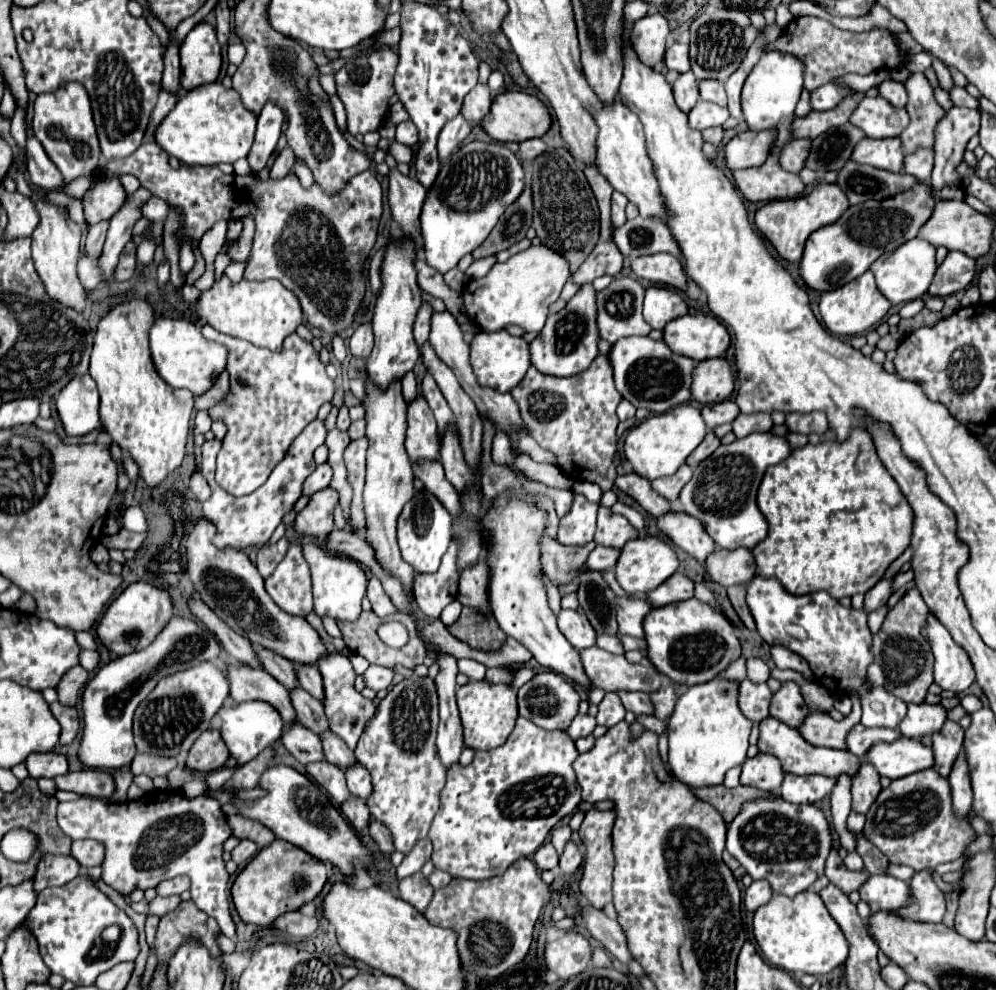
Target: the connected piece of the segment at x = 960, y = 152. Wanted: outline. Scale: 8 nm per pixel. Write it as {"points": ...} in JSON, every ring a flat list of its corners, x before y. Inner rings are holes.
{"points":[[954,106,946,112,944,120,936,130,934,144,934,170,932,170,932,188,960,188,962,176,956,172,962,162,968,140,980,130,980,110,968,110]]}

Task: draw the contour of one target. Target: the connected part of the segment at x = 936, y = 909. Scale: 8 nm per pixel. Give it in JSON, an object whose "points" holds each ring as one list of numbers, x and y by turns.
{"points":[[920,870,910,880,910,904,892,914,916,922,942,922,946,912,944,894,932,880,930,870]]}

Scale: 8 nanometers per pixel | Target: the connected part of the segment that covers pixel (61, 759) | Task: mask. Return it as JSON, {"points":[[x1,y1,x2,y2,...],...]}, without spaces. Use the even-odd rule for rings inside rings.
{"points":[[34,752,30,758,26,758,26,766,32,778,54,778,68,772,66,756,58,752]]}

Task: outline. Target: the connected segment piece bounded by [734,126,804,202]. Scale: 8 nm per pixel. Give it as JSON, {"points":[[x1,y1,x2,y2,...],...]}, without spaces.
{"points":[[778,126,778,148,774,150,774,154,770,154,770,160,766,160,760,168,746,168,746,170,738,170,734,172,734,180,738,190,742,192,742,196,750,202,766,202,766,200,784,200,784,198,796,198,798,194,802,194,804,184,800,182,800,178,796,174,790,174,786,170,782,170,778,166,778,154,782,144,786,144,790,140,790,126]]}

